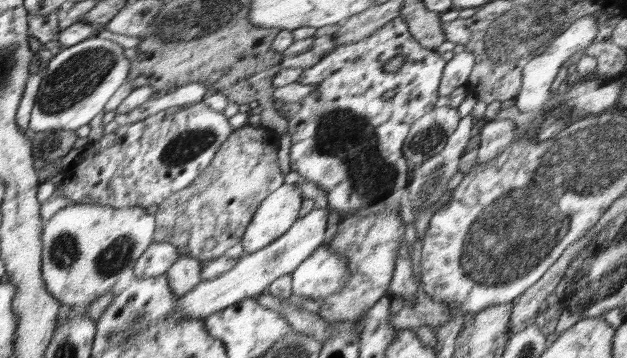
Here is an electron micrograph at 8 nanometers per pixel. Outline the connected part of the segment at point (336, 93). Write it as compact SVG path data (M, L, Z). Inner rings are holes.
M395 17L395 19L389 21L384 27L381 27L379 31L375 31L371 37L367 37L367 39L363 39L363 41L337 47L337 49L334 49L331 54L321 59L321 61L313 65L313 67L305 68L301 73L301 78L299 78L297 82L303 85L315 86L316 89L301 101L297 103L284 103L283 107L278 109L278 113L287 120L287 134L291 136L290 171L297 171L297 173L301 175L302 181L313 181L319 188L325 189L329 207L335 209L335 211L340 213L343 217L355 216L355 213L359 216L369 216L372 215L371 210L373 212L385 210L400 211L401 197L407 194L405 189L408 185L407 171L409 171L402 152L403 141L408 135L414 121L423 117L425 113L429 113L429 111L434 108L437 99L439 99L438 87L440 86L445 65L446 62L445 59L442 59L442 55L439 55L435 50L423 47L411 36L405 21L401 19L401 17ZM395 56L403 56L403 58L405 58L403 67L401 67L399 71L395 71L395 73L383 71L383 66L385 66L391 58L395 58Z

